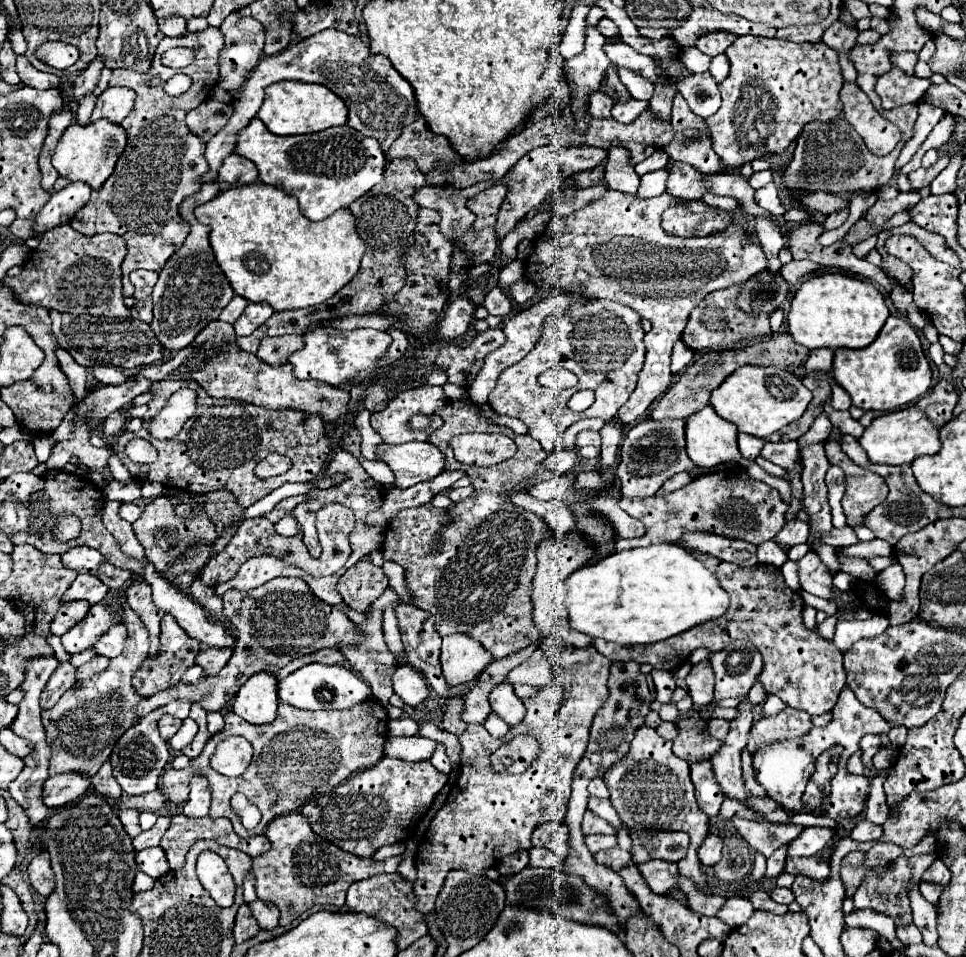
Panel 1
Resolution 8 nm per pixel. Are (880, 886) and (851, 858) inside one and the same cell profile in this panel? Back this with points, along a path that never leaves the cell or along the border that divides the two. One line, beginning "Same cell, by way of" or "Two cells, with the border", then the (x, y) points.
Two cells, with the border (853, 898), (854, 893), (860, 888), (860, 885), (866, 880), (866, 877), (869, 877), (871, 874), (882, 876), (889, 869), (889, 864)

